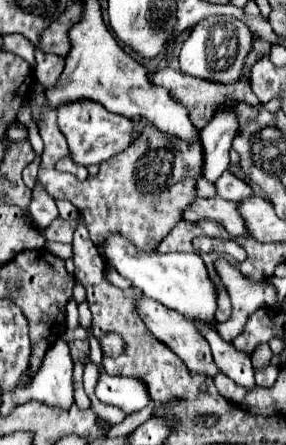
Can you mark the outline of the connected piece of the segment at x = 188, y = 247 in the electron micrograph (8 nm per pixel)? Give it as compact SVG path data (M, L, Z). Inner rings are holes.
M181 221L169 235L167 239L163 239L157 247L159 253L169 253L169 251L193 251L193 237L197 237L199 233L219 233L221 237L227 237L227 231L223 231L223 227L219 227L219 223L215 221L199 221L199 223L185 223Z

